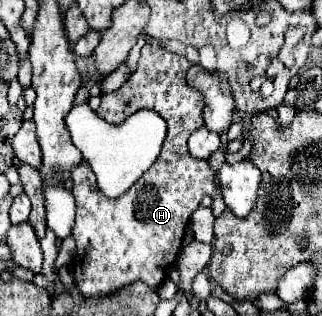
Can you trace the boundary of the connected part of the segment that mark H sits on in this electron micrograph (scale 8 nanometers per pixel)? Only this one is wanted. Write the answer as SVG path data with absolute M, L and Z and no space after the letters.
M145 44L131 78L117 92L101 96L97 116L105 122L121 124L133 112L147 108L155 110L167 122L169 132L159 160L155 160L127 194L115 200L99 192L95 174L87 164L81 164L71 174L73 198L77 204L77 218L71 234L77 250L71 268L75 288L85 298L111 294L135 280L159 288L179 256L191 214L197 210L203 196L215 194L215 174L207 160L193 158L187 148L187 138L203 124L203 96L187 86L187 70L189 62L185 58L167 52L159 44Z

